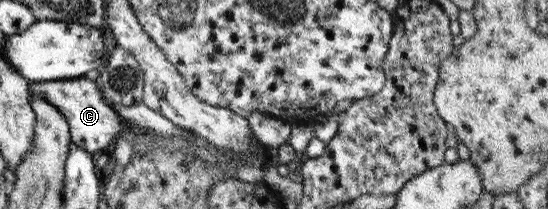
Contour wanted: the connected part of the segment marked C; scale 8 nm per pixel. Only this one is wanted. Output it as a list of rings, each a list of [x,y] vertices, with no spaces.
[[[83,76],[65,80],[34,82],[29,83],[28,86],[29,99],[31,96],[35,96],[35,98],[39,96],[59,110],[67,122],[70,142],[85,152],[90,154],[103,152],[111,140],[115,139],[117,132],[133,131],[134,125],[121,122],[116,114],[117,110],[114,110],[103,100],[103,94],[99,92],[97,81]]]

